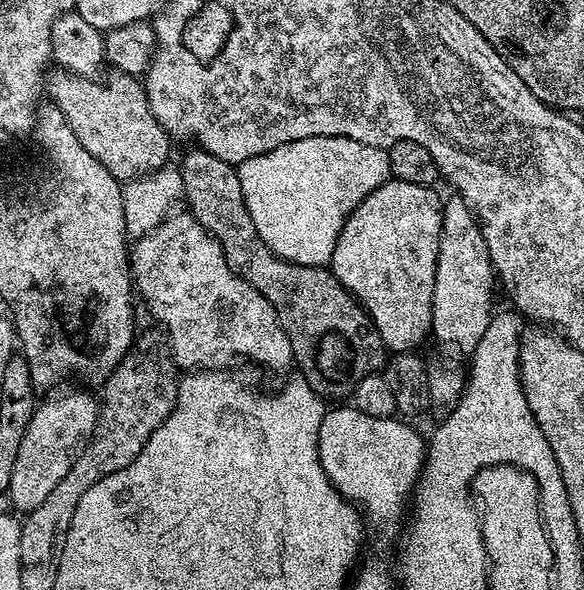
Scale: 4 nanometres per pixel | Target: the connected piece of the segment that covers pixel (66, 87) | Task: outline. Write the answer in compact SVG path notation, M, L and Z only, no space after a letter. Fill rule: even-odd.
M54 69L47 78L47 94L50 94L52 105L67 116L71 132L75 132L79 144L111 172L118 180L139 178L154 174L170 161L169 133L155 120L145 95L144 85L134 75L113 72L109 86L97 82L96 77L85 78L69 70Z

